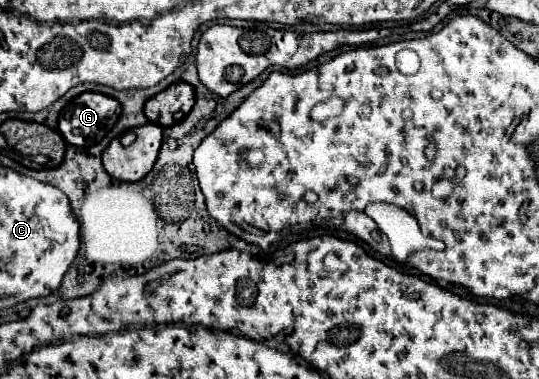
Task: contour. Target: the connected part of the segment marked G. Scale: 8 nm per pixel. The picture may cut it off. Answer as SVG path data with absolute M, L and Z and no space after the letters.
M82 93L74 97L60 113L58 133L68 145L96 145L118 121L122 107L116 99L102 93Z

